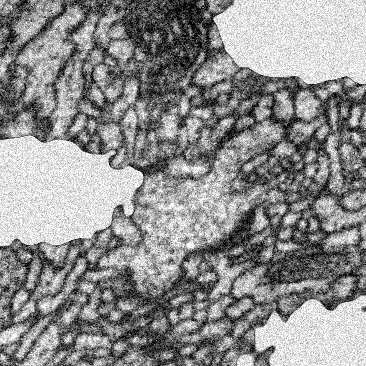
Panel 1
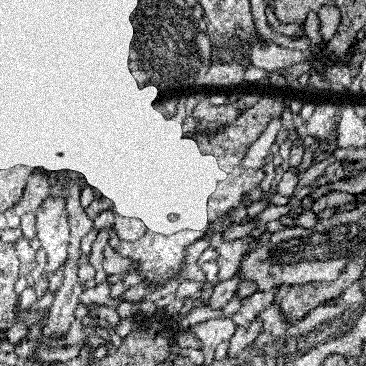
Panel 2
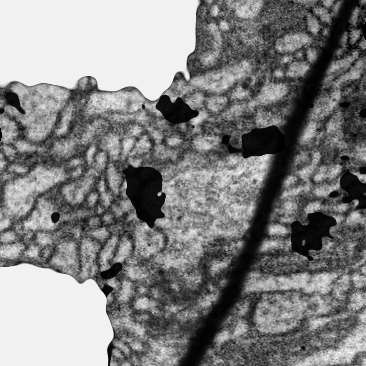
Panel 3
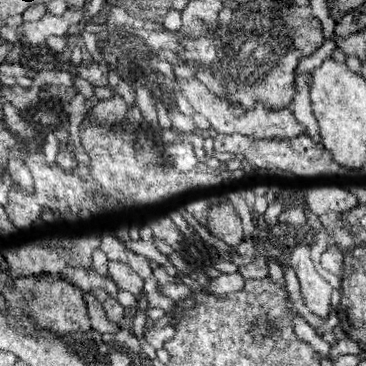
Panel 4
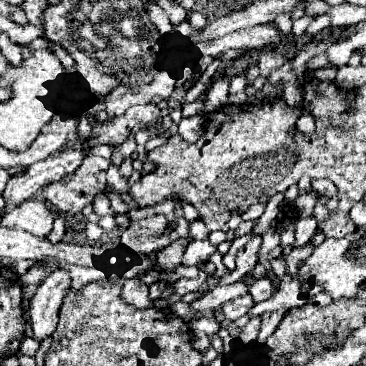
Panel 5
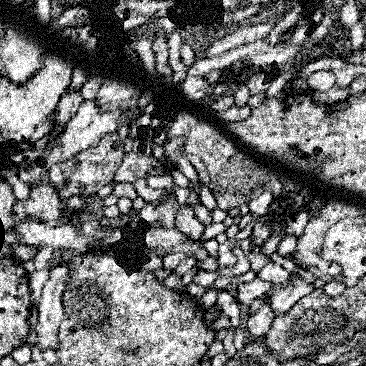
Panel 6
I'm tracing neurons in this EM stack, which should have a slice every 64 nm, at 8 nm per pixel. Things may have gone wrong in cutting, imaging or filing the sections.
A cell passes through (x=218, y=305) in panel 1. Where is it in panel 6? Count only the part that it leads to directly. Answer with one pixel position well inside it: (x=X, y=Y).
(x=246, y=294)

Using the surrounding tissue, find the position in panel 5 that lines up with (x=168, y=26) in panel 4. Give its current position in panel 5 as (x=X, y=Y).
(x=198, y=20)

